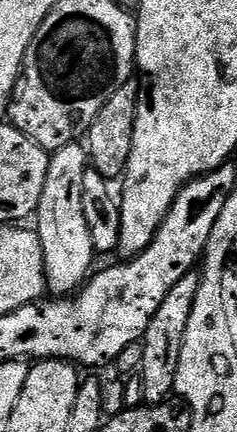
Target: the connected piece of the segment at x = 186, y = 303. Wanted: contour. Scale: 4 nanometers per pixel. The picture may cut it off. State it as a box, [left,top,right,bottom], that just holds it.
[136,273,199,404]

